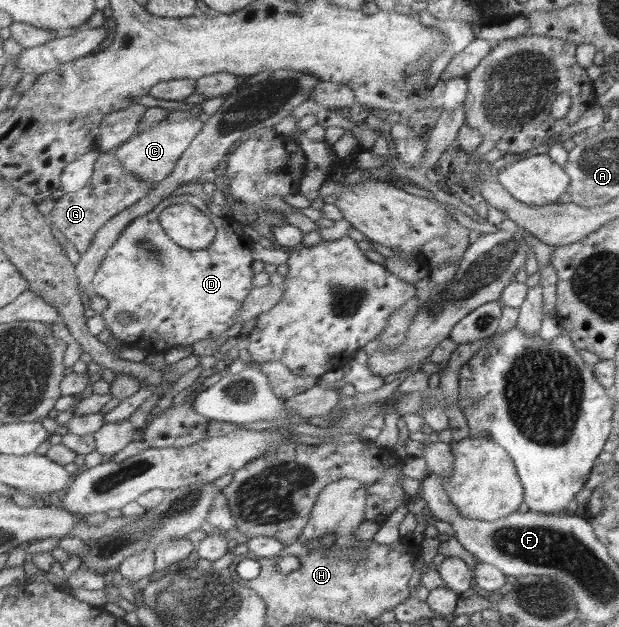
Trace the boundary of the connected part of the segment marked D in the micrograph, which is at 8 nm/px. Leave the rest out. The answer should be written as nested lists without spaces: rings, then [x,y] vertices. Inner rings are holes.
[[[197,195],[167,198],[157,209],[129,224],[99,265],[89,291],[108,301],[102,316],[123,345],[147,351],[169,350],[176,345],[193,347],[197,341],[223,337],[233,327],[245,299],[256,288],[253,283],[255,241],[244,235],[243,223],[233,215],[215,215],[207,205]],[[184,203],[203,210],[217,226],[218,235],[207,249],[181,247],[159,222],[163,209]],[[123,311],[132,315],[131,321],[119,321],[119,313]]]

